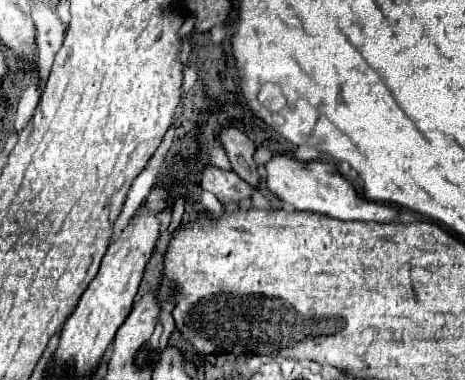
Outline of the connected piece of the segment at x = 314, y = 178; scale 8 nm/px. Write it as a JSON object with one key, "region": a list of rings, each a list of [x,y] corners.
{"region":[[[276,155],[268,165],[266,165],[268,177],[268,189],[276,193],[284,203],[294,205],[298,211],[312,211],[320,213],[332,219],[342,219],[342,221],[378,221],[378,223],[392,223],[398,219],[400,211],[390,205],[382,205],[376,201],[368,201],[356,193],[352,183],[344,179],[336,165],[324,163],[324,161],[296,161],[286,155]]]}

